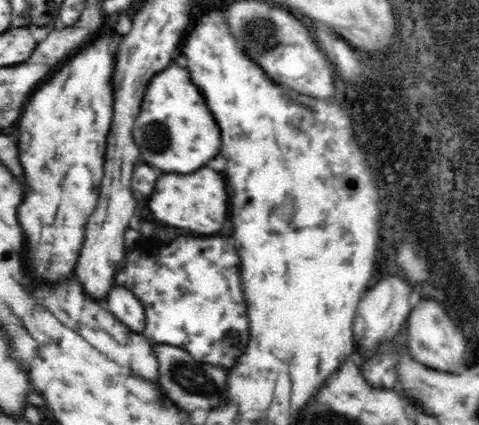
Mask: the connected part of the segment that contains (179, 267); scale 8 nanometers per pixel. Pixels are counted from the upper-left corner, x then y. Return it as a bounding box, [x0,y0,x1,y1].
[115,236,250,368]

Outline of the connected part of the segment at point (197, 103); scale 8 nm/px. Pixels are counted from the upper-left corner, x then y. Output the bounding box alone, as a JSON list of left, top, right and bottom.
[134,64,220,172]

